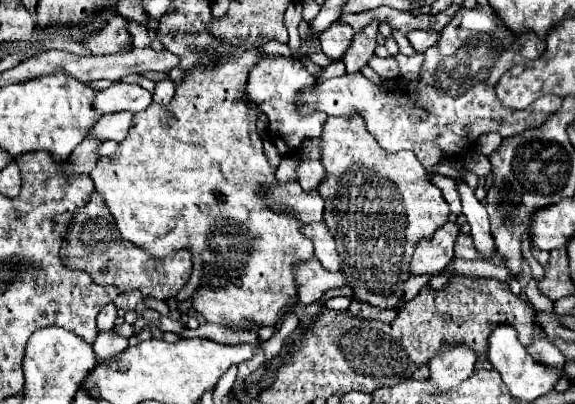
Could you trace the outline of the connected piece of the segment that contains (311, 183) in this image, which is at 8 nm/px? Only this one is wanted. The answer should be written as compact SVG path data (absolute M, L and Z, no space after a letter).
M302 158L298 168L296 168L296 174L298 174L298 184L302 186L302 190L314 190L320 180L324 178L324 166L320 164L320 160L308 160L308 158Z

